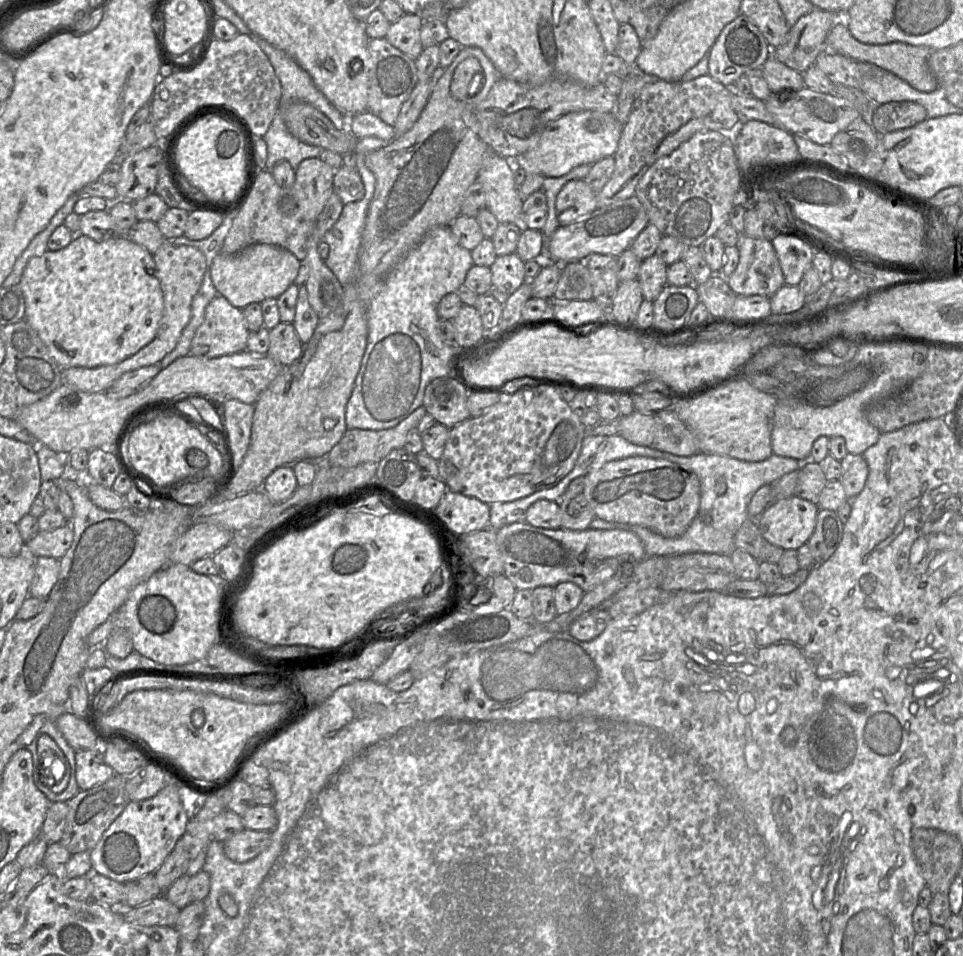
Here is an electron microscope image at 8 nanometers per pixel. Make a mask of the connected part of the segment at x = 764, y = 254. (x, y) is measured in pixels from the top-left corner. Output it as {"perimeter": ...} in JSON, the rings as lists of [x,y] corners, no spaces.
{"perimeter":[[[742,235],[738,249],[738,265],[726,279],[737,296],[771,297],[785,285],[771,241]]]}

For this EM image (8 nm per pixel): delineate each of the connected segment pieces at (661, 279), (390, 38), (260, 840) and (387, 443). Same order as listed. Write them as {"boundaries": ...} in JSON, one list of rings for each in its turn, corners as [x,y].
{"boundaries":[[[[657,254],[642,261],[637,279],[645,300],[653,302],[667,285],[667,268]]],[[[406,14],[392,22],[385,39],[401,52],[415,60],[423,51],[420,31],[423,20],[416,14]]],[[[244,829],[224,842],[224,852],[230,860],[244,863],[266,850],[271,840],[271,832]]],[[[420,406],[393,428],[347,430],[327,454],[327,464],[351,468],[367,462],[379,463],[391,451],[404,448],[408,432],[416,429],[426,414],[426,409]]]]}

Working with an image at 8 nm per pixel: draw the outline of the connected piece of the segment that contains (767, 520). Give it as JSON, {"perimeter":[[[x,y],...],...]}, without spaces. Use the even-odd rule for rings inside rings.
{"perimeter":[[[795,495],[773,501],[757,518],[767,542],[785,550],[797,550],[807,543],[816,526],[816,504]]]}

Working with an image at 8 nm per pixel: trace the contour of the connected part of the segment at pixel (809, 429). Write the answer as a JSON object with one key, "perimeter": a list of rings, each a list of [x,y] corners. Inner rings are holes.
{"perimeter":[[[873,338],[865,340],[858,347],[853,358],[838,366],[811,366],[802,376],[785,384],[786,397],[777,399],[771,428],[771,447],[775,455],[789,457],[801,463],[810,460],[810,451],[814,441],[821,437],[840,436],[845,440],[847,452],[862,455],[874,445],[880,431],[866,418],[866,408],[879,399],[885,399],[906,388],[926,367],[928,347],[925,344],[895,338]]]}

